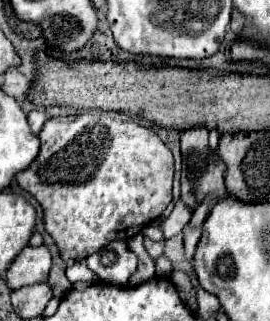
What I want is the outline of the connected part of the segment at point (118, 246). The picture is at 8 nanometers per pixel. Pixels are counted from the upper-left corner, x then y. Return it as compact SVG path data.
M111 241L87 259L87 267L111 285L125 285L137 269L137 257L127 249L125 241Z

